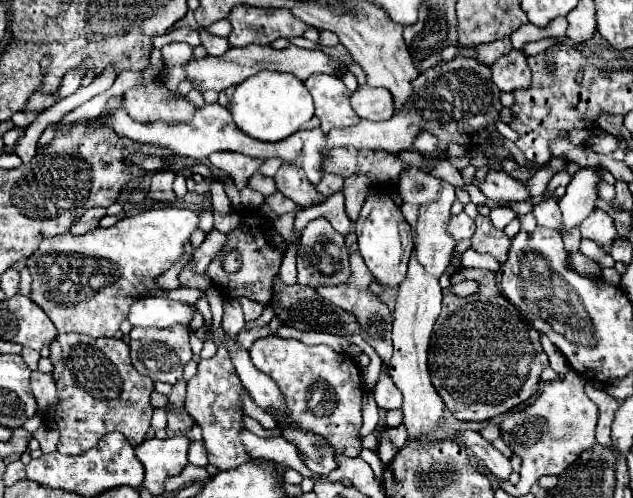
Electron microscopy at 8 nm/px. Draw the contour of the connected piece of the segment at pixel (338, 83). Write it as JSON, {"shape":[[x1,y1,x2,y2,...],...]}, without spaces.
{"shape":[[319,73,307,79,305,85,315,101,315,115,321,119,319,127,325,135,335,127,351,127,359,121,349,105,351,93,341,79]]}

